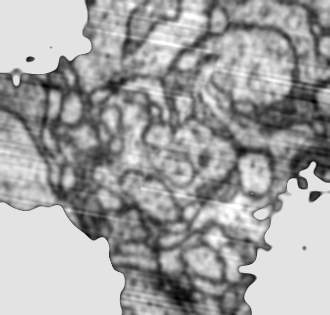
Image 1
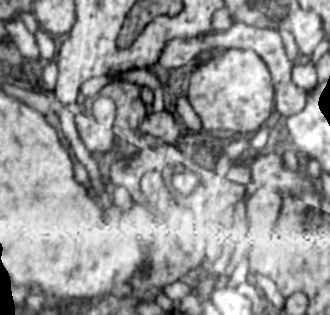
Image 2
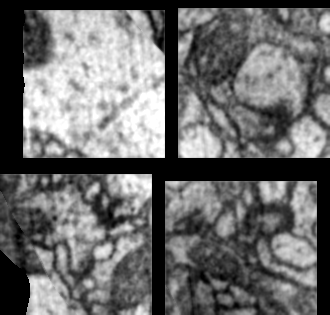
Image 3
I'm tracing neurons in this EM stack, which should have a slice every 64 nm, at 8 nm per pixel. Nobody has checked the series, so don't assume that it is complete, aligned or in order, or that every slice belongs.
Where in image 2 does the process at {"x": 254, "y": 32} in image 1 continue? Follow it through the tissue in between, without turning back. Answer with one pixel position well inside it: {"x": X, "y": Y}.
{"x": 234, "y": 91}

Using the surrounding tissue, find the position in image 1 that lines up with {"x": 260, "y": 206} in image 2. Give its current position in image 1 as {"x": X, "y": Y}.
{"x": 256, "y": 164}

